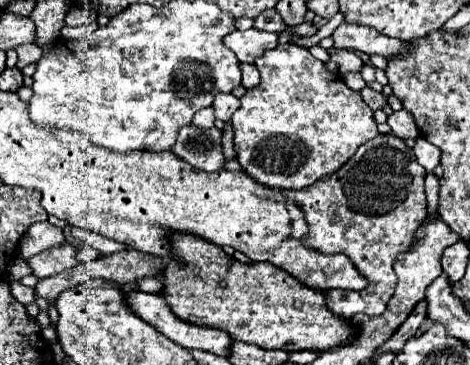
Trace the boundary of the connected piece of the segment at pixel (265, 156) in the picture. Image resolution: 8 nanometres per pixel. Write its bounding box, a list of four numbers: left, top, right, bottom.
[232,44,378,190]

